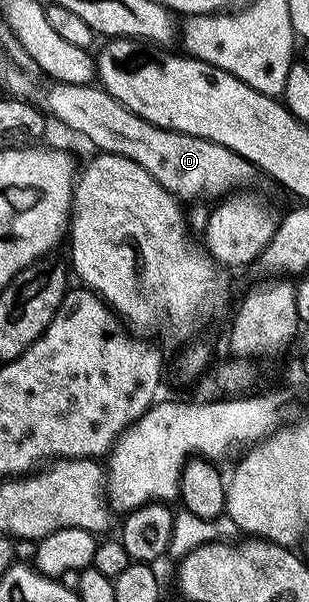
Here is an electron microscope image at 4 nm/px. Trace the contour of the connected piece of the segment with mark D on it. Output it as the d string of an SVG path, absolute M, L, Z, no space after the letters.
M50 82L47 85L42 100L46 103L46 106L44 105L45 111L51 117L54 115L64 127L79 132L86 140L91 140L98 147L99 153L115 152L118 156L123 156L144 166L144 170L148 170L148 174L152 174L152 178L156 178L156 182L160 182L160 186L164 186L164 190L177 196L179 201L187 202L186 200L194 200L197 196L225 197L227 194L241 189L238 187L241 186L242 180L248 179L252 174L255 175L254 165L248 163L240 154L236 154L211 140L196 138L183 132L173 132L167 128L156 126L152 122L132 114L132 110L128 110L123 104L116 102L116 98L112 98L112 94L108 94L101 86L57 82Z

